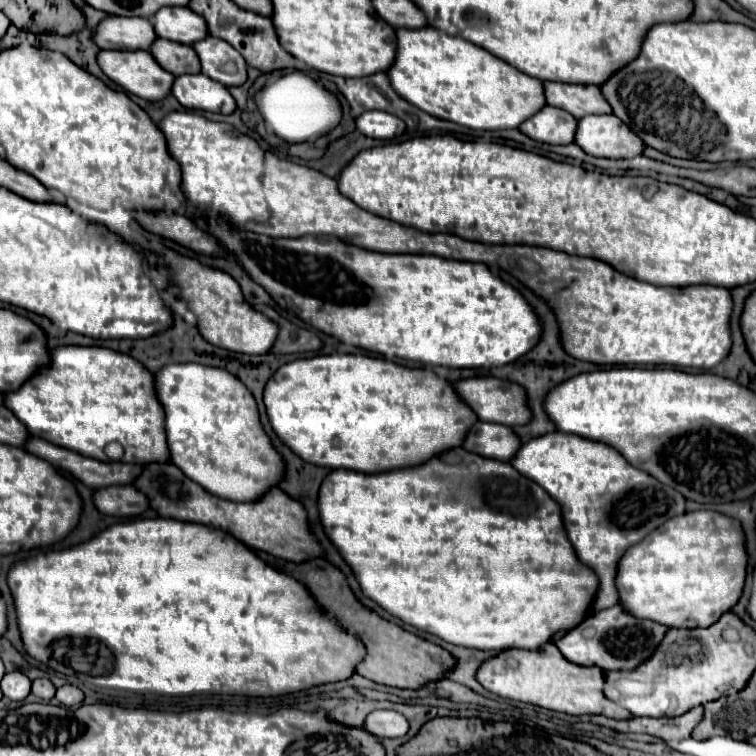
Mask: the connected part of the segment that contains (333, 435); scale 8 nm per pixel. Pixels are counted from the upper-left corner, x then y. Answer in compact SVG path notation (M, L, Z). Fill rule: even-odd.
M329 354L317 355L313 358L301 358L295 362L289 362L285 366L281 366L275 376L267 382L265 392L263 392L263 400L267 406L267 414L271 418L271 424L275 428L275 432L281 436L281 440L303 460L317 464L317 466L327 466L327 468L345 468L345 470L357 470L357 472L385 472L385 470L397 470L397 468L409 468L409 466L419 466L423 462L427 462L433 454L441 454L449 448L459 448L467 436L467 432L475 426L477 416L475 412L467 406L465 400L461 400L461 396L457 396L457 392L453 390L451 382L447 382L445 378L437 376L431 370L423 370L423 368L407 368L401 364L395 364L391 360L383 360L383 358L371 358L367 354Z

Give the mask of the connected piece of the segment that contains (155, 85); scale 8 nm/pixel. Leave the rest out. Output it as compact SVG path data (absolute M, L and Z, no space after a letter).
M103 50L99 52L99 66L113 82L117 82L127 92L149 102L163 100L171 92L173 82L175 82L175 76L165 72L157 64L157 60L153 60L151 52L145 52L145 50Z

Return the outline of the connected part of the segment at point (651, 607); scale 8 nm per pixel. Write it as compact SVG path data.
M713 510L675 516L621 558L617 566L621 604L637 618L655 620L669 628L707 628L739 602L747 560L739 520Z

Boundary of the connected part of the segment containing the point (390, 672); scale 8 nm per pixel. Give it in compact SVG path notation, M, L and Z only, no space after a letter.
M309 560L303 564L289 564L291 570L289 574L293 574L301 584L305 584L315 600L319 600L319 604L333 614L333 618L337 618L341 624L349 626L349 630L357 632L367 648L367 656L365 660L357 666L357 674L377 682L377 684L385 684L385 686L395 686L395 688L409 688L409 690L419 690L429 682L439 682L443 680L453 668L455 668L455 658L443 650L441 646L423 640L421 636L415 636L403 628L399 628L393 622L383 620L381 616L377 616L375 612L371 612L369 608L365 608L353 594L351 586L347 584L347 578L341 570L337 570L335 566L327 564L325 560Z

